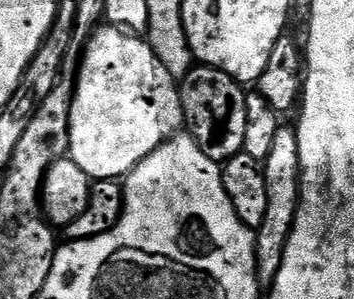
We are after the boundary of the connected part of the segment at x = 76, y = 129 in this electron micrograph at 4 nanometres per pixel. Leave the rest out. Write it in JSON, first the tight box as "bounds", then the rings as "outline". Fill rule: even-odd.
{"bounds":[69,25,184,180],"outline":[[[102,25],[95,30],[94,34],[86,40],[81,60],[78,65],[78,77],[76,80],[76,90],[74,98],[70,101],[70,150],[69,158],[76,161],[76,165],[80,165],[80,169],[84,169],[84,173],[90,175],[91,180],[96,179],[117,179],[129,175],[133,169],[144,157],[148,157],[148,153],[152,153],[166,142],[172,136],[179,134],[184,127],[184,116],[182,113],[182,93],[179,84],[172,77],[172,73],[168,73],[168,69],[164,69],[164,65],[160,61],[160,57],[156,57],[156,53],[150,48],[149,42],[141,34],[131,33],[117,25]]]}

